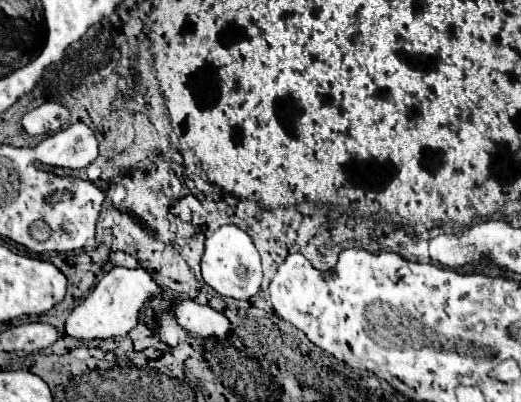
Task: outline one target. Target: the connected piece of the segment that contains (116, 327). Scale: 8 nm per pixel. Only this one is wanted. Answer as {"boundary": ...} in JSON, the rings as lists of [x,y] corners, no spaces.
{"boundary":[[[113,268],[109,270],[97,286],[89,292],[85,300],[81,300],[65,320],[65,334],[79,338],[79,340],[95,340],[95,338],[111,338],[111,336],[125,336],[137,324],[137,316],[143,308],[143,302],[149,294],[159,292],[155,280],[143,268]]]}

